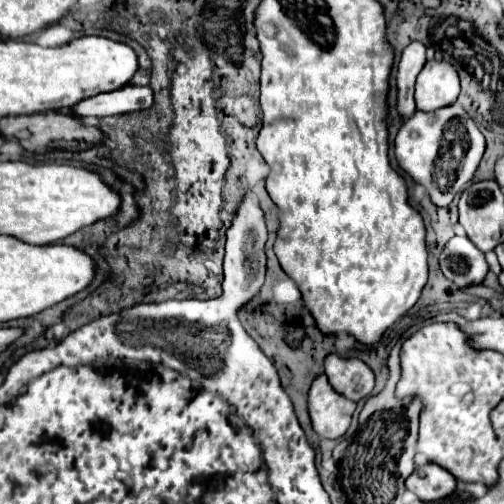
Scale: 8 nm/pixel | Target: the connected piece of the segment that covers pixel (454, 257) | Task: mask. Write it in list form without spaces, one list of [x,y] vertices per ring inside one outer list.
[[[452,237],[440,253],[442,273],[458,287],[480,285],[490,267],[484,253],[468,237]]]

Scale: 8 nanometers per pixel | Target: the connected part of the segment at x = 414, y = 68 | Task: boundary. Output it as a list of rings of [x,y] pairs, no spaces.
[[[412,41],[404,49],[398,65],[398,111],[404,119],[408,119],[408,115],[416,111],[414,85],[424,63],[426,63],[426,45],[420,41]]]

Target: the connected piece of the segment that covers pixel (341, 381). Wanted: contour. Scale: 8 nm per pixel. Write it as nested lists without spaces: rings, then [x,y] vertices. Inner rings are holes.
[[[330,353],[324,365],[330,385],[344,397],[360,401],[362,397],[368,397],[372,393],[374,371],[364,361],[356,357],[342,357],[338,353]]]

